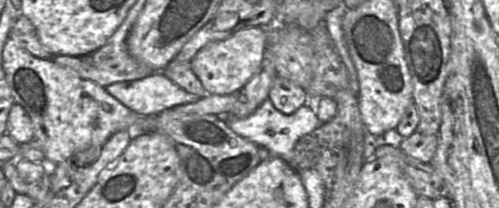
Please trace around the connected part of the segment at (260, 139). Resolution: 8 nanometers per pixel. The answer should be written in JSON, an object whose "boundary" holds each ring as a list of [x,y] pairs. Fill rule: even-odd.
{"boundary":[[[269,98],[247,117],[229,117],[227,119],[227,125],[237,135],[252,141],[257,146],[267,148],[271,155],[282,158],[290,165],[297,141],[319,128],[322,124],[324,123],[318,119],[316,113],[310,107],[302,105],[294,113],[287,115],[277,110]]]}

